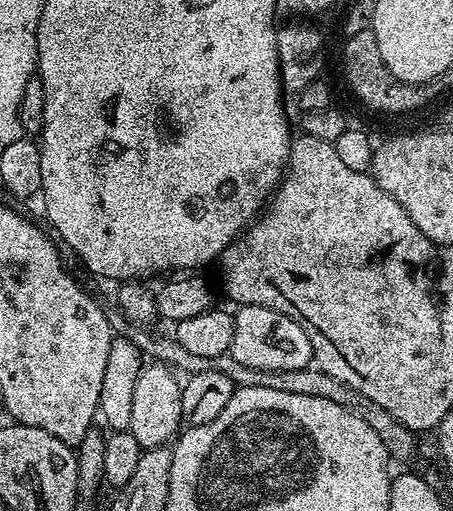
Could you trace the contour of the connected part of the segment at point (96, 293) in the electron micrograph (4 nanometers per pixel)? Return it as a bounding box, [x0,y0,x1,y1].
[80,272,418,461]

